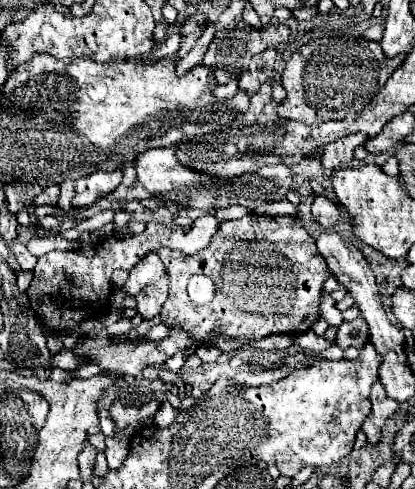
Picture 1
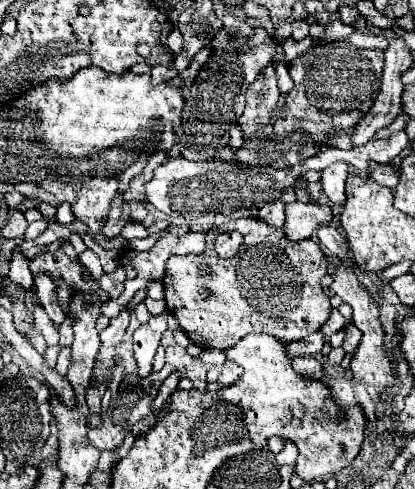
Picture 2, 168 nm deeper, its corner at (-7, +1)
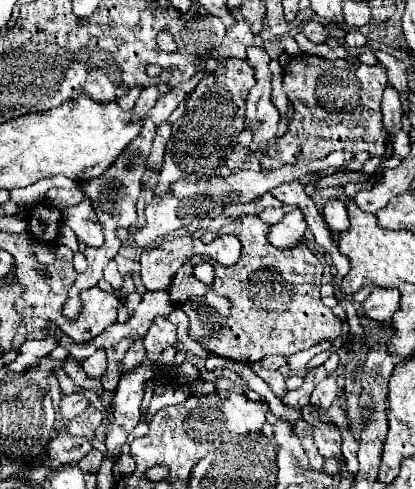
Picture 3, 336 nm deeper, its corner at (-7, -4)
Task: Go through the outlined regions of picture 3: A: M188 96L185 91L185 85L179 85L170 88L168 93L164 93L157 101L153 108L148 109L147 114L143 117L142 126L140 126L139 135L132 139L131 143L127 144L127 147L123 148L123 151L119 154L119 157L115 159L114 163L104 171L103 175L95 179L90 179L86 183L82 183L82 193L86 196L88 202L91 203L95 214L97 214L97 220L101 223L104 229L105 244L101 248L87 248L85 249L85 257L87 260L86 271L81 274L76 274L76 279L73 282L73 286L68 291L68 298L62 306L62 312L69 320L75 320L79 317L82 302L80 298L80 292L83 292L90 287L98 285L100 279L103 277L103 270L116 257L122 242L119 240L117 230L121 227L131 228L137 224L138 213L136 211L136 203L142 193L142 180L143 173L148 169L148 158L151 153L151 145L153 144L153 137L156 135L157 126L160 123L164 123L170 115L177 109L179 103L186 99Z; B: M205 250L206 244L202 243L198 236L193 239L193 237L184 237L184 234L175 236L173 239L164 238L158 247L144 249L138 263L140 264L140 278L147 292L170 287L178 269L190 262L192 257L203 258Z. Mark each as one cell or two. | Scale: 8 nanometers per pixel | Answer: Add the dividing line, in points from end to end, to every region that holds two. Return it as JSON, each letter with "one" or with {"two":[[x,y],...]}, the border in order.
{"A":"one","B":"one"}

